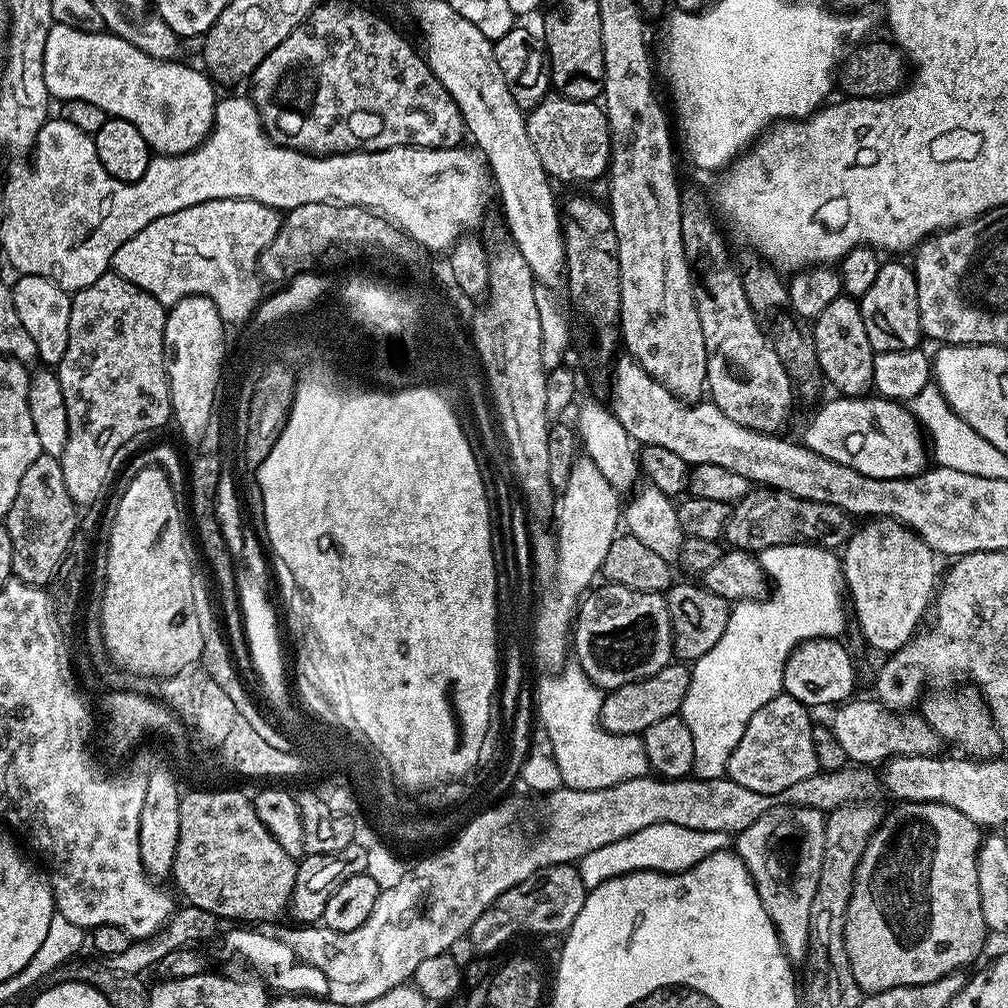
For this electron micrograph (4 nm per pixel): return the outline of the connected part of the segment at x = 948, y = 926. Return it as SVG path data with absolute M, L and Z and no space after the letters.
M900 802L895 805L889 816L881 819L877 829L872 833L871 843L881 844L884 849L880 852L880 896L860 896L853 894L848 899L848 909L844 911L844 950L848 955L848 966L856 980L861 993L885 992L898 986L914 986L934 982L946 974L957 970L967 969L967 964L984 948L984 915L978 894L978 872L976 870L976 853L979 851L982 839L981 829L964 814L958 814L952 806L935 804L934 802Z

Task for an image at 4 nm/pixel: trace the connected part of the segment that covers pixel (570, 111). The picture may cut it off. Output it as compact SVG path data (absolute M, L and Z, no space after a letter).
M549 94L527 113L526 119L530 142L534 142L534 150L538 150L538 158L553 181L596 180L603 172L605 175L609 171L612 162L612 129L608 127L608 113L599 103Z

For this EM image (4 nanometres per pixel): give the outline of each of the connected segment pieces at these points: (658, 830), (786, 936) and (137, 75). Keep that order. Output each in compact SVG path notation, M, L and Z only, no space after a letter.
M654 824L583 856L578 862L580 877L585 889L591 890L602 881L622 876L625 872L685 872L712 852L727 849L728 840L730 836L726 832L686 830L686 826L677 824Z
M774 806L738 836L738 855L776 928L780 947L792 962L803 961L808 954L810 906L818 890L820 867L824 861L824 826L821 813L813 812L811 808Z
M53 23L50 34L46 34L44 73L49 97L57 102L81 100L94 102L94 106L102 106L102 110L109 117L138 126L142 138L146 138L153 153L166 156L182 156L185 152L193 152L211 134L212 123L216 117L217 85L203 71L200 73L180 63L175 59L156 60L147 56L138 46L112 35L107 30L83 32L74 30L74 26Z

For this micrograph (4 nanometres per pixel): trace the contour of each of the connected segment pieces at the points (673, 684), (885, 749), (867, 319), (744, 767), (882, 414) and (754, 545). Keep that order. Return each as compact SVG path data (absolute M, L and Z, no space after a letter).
M673 662L665 668L659 668L657 672L650 673L649 676L642 676L639 680L631 680L629 684L611 689L600 707L600 724L614 734L642 734L659 719L679 713L691 677L687 663Z
M872 698L856 699L839 705L830 719L832 734L853 765L876 766L894 756L931 756L937 751L936 731L924 721L923 715L901 714Z
M881 263L878 278L874 278L874 286L870 286L870 290L859 297L858 303L873 353L906 350L921 343L918 290L916 277L909 265L907 268L904 264Z
M787 694L774 697L770 702L752 715L746 726L746 734L742 734L742 742L730 754L730 762L726 773L727 779L738 782L738 786L746 786L746 790L758 790L758 794L777 797L794 782L802 782L802 778L810 778L820 771L818 758L814 758L814 738L812 737L813 717L808 717L809 709Z
M875 398L828 400L808 420L802 442L814 454L858 470L866 478L901 480L925 471L930 460L926 437L903 403Z
M760 486L749 491L747 496L743 496L731 505L728 521L724 527L723 539L729 540L732 543L729 545L733 549L753 554L758 554L764 548L778 544L818 544L821 548L836 550L847 544L853 531L853 517L849 513L843 512L838 506L830 506L822 502L810 502L806 498L798 498L789 492L779 492L777 488Z

